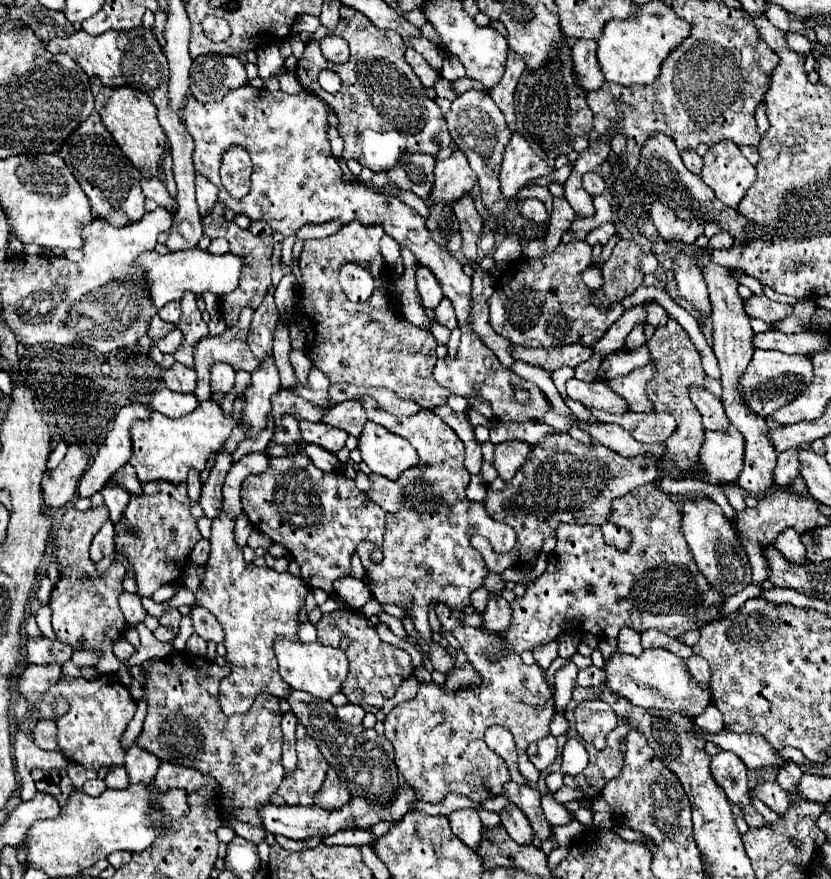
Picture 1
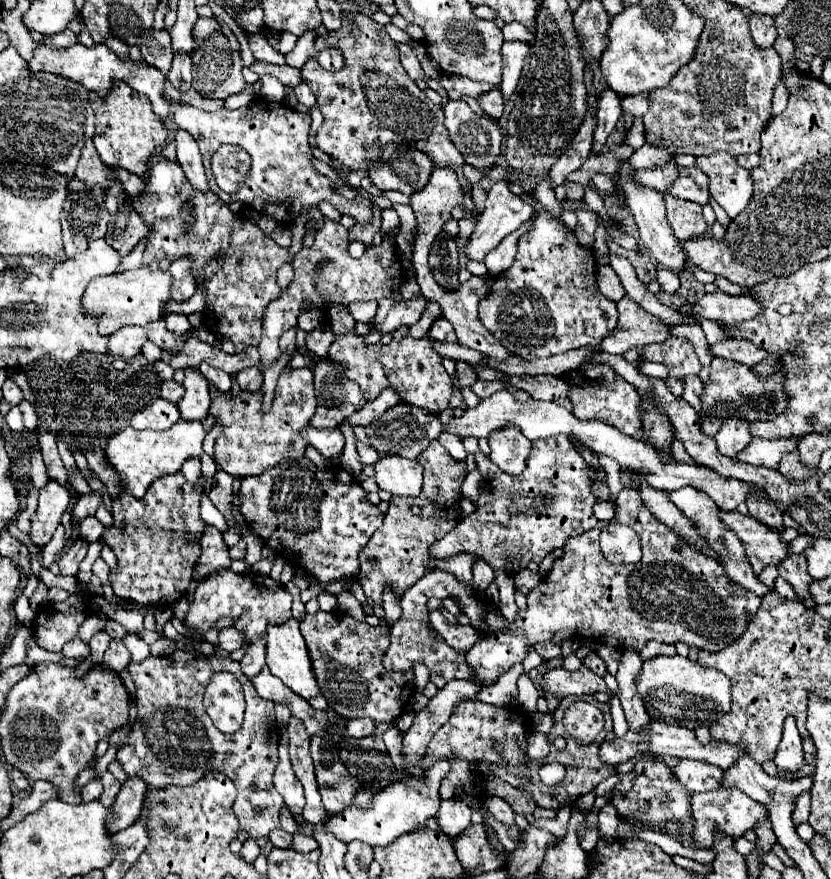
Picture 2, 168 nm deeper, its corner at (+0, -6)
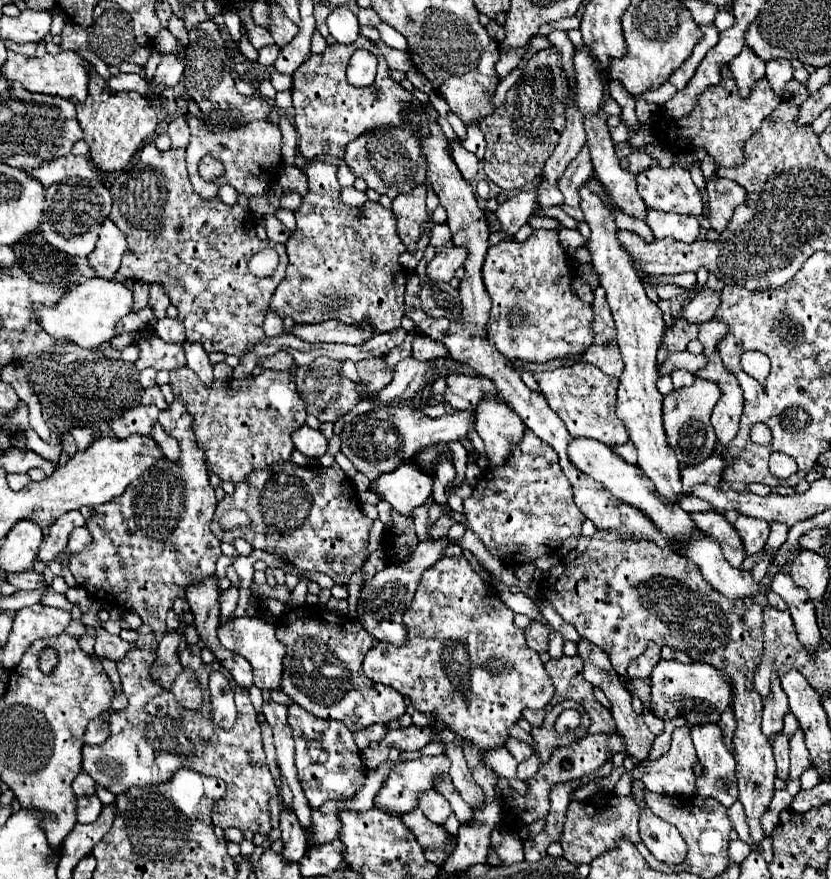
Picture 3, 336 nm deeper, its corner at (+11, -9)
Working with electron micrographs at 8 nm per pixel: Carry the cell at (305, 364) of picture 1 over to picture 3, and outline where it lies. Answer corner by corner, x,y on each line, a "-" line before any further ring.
269,310
267,316
265,316
263,330
265,330
267,336
279,336
279,334
283,334
283,318
279,314
273,314
273,310

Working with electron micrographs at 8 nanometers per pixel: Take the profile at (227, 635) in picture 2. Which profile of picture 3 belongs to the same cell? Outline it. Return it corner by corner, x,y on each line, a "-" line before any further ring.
245,614
241,618
229,618
225,624
219,624
217,638
227,650
243,656
251,664
253,682
255,682
257,688
261,688
261,690
279,688
279,682
281,682
281,660
285,656
285,646
275,638
275,626
273,624
267,624
261,618
257,618
257,616
247,616

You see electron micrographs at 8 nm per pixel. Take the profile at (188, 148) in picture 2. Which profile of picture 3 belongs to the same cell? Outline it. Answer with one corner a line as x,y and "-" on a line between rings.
177,116
171,124
169,124
169,136
171,136
171,148
185,148
189,144
189,126
185,122
185,116

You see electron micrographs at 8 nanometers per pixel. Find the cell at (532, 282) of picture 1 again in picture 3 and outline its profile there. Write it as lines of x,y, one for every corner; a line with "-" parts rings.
535,230
533,236
529,236
525,242
507,238
495,246
489,246
483,264
483,284
493,300
491,320
487,324
489,342
505,358
521,358
527,362
549,362
555,358
565,358
569,354
585,352
593,340
593,310
589,304
585,304
571,292
573,278
575,268
569,264
569,258
559,244
559,236
553,230

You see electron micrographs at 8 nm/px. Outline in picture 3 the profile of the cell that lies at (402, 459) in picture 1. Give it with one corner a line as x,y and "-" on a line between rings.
399,464
393,472
381,474
375,484
395,512
413,518
413,510
431,498
433,478
417,464

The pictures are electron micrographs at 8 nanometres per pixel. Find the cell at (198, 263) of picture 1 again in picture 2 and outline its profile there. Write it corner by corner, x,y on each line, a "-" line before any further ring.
140,267
136,271
122,271
122,273
112,273
112,275
104,275
104,277
96,277
90,281
90,285
84,291
82,297
82,307
88,315
94,315
100,319
98,331
102,335
112,335
114,331
118,331
124,325
146,325
150,321
158,321
164,317
164,309
170,303
170,289
172,289
172,275
170,271
162,271
156,269
152,271
150,267

